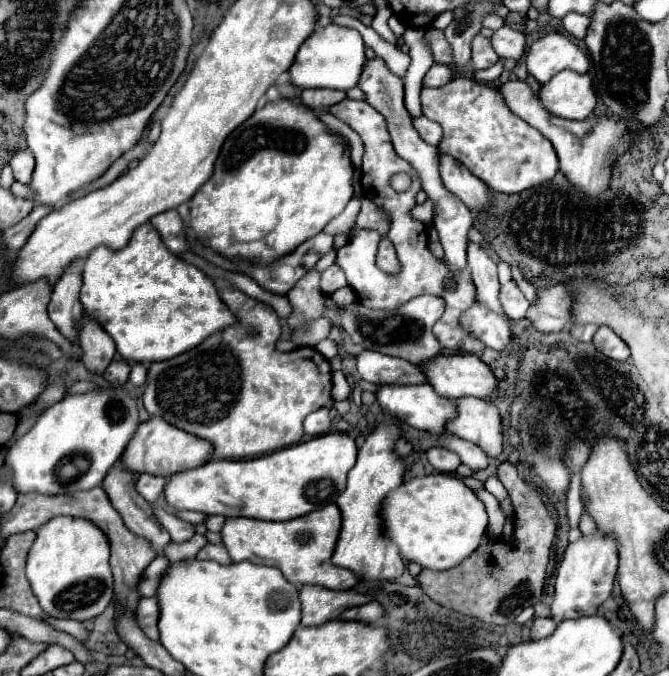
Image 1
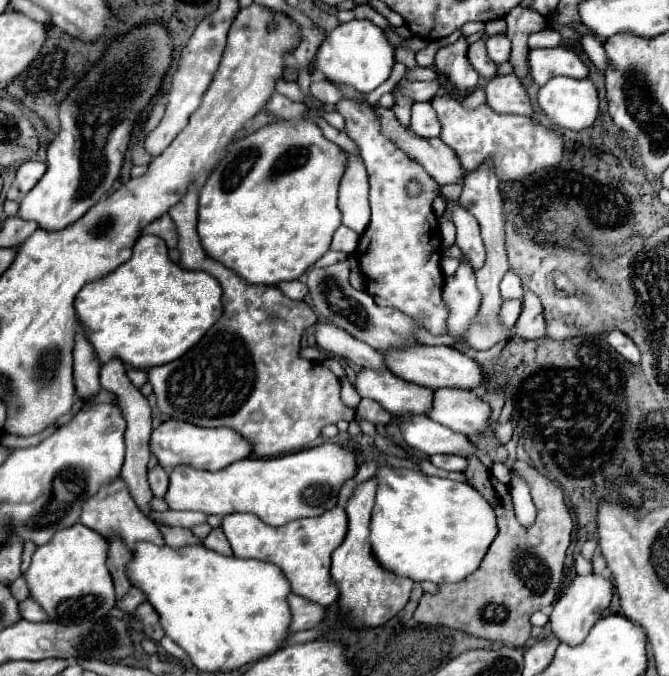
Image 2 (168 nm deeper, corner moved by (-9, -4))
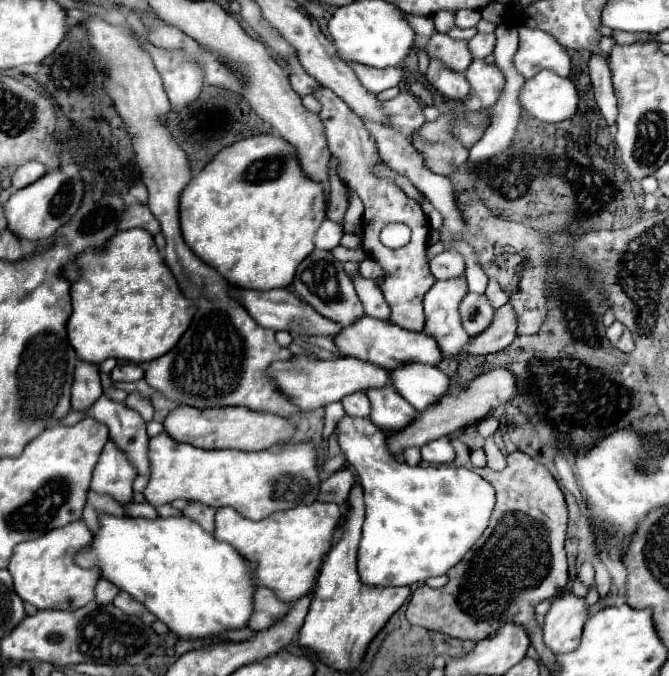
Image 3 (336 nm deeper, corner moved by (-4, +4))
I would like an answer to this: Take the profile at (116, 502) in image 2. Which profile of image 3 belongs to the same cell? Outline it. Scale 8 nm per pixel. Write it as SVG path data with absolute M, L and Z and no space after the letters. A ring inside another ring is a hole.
M109 441L99 457L99 463L93 471L91 489L101 495L111 495L119 505L127 505L133 501L133 481L137 477L137 471L125 455L115 447L113 441Z

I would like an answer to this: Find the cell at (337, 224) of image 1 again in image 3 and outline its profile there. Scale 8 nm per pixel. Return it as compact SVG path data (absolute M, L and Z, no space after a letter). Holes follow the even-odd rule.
M325 219L321 223L321 227L317 229L317 235L315 235L315 247L317 249L333 249L339 245L343 237L343 225L341 223L335 223L331 219Z

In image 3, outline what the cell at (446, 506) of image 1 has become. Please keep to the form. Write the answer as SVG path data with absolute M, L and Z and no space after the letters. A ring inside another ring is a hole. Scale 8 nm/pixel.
M343 417L337 423L339 445L347 455L349 465L359 473L367 517L363 523L363 537L359 543L359 575L367 585L413 585L429 577L445 575L455 567L463 555L477 543L489 525L495 505L493 487L471 469L463 467L411 467L397 461L387 449L385 433L369 419Z

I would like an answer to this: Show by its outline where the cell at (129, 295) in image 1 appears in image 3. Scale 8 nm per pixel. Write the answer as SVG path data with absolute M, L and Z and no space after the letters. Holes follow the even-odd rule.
M145 229L119 231L107 247L99 253L85 251L81 257L65 267L65 277L71 279L71 303L73 313L67 323L67 333L79 359L99 365L101 361L115 357L133 363L153 361L177 345L183 333L189 329L193 315L197 313L197 301L183 295L177 279L165 265L153 235Z

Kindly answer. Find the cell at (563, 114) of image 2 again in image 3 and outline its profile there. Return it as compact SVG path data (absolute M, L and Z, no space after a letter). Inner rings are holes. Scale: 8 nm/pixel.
M551 69L527 79L521 91L521 107L547 123L573 119L579 107L579 89L569 77L559 77Z

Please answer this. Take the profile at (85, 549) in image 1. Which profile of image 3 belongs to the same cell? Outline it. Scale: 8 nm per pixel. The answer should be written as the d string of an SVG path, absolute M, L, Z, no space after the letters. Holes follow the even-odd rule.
M73 521L65 527L53 529L51 533L45 533L37 539L23 541L17 545L11 563L9 573L15 583L17 595L35 605L37 609L59 609L59 611L73 611L89 601L95 599L95 585L101 579L101 573L97 567L83 569L75 563L75 555L79 551L85 551L93 541L93 533L87 529L83 521Z

